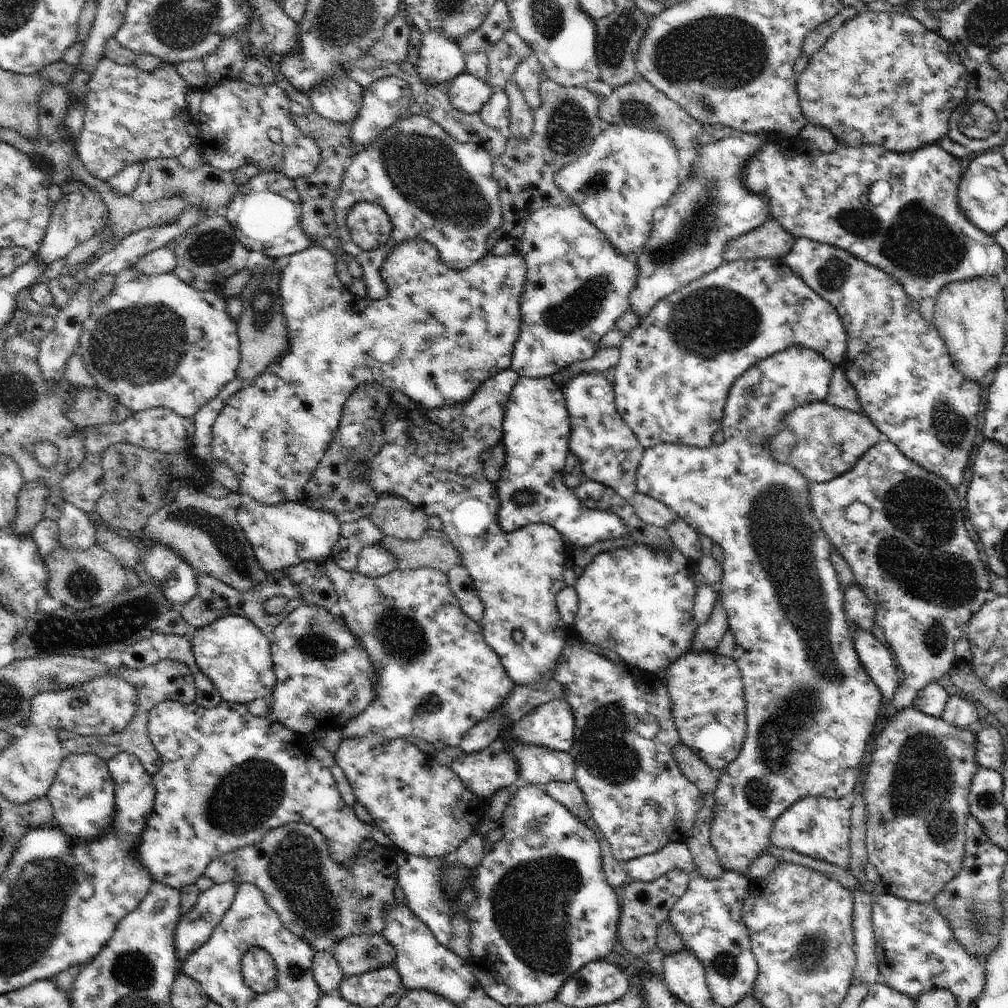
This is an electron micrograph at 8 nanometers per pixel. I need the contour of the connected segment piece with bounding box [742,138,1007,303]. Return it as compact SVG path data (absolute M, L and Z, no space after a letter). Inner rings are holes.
M799 138L793 139L780 139L779 142L769 141L766 142L766 146L762 146L754 156L750 156L748 164L746 164L746 169L742 170L742 182L744 182L745 190L748 190L748 194L757 194L760 196L768 196L768 207L763 209L768 214L770 214L769 220L776 220L786 232L789 232L797 238L808 238L808 240L815 240L816 242L821 242L822 244L831 244L832 246L837 246L838 248L846 250L858 258L858 260L864 260L868 264L878 266L880 270L890 274L896 282L902 284L904 292L907 296L910 296L912 300L919 303L920 300L924 298L935 298L936 294L939 294L940 290L952 282L962 282L962 280L974 280L974 278L990 278L990 276L998 276L1004 278L1004 272L1006 271L1006 254L1004 250L998 246L998 243L992 242L989 238L989 234L984 234L980 228L976 228L974 224L968 222L968 218L962 214L960 206L958 206L958 184L964 176L965 162L961 162L959 158L954 158L952 154L944 152L944 149L939 143L936 144L926 144L922 148L918 148L916 152L900 152L900 154L894 154L882 146L846 146L842 142L836 143L836 150L830 152L830 154L824 154L820 150L809 145ZM878 180L887 182L890 186L891 193L882 198L882 201L877 206L870 200L870 188L874 186Z

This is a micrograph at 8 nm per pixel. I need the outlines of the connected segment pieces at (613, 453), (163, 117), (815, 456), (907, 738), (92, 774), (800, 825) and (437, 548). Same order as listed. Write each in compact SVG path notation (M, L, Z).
M580 374L562 389L572 427L568 448L577 458L577 472L583 479L602 483L631 502L637 492L636 474L645 448L616 410L611 375Z
M103 56L98 62L98 66L92 72L92 78L88 82L88 98L86 101L86 116L84 117L84 130L80 132L80 138L77 138L75 142L75 149L78 153L79 159L84 164L84 168L94 177L103 181L109 181L113 176L116 176L119 172L122 172L126 166L130 164L136 164L136 162L145 162L154 159L171 159L179 158L179 156L188 150L188 147L192 145L192 138L190 138L189 126L194 122L194 118L188 110L188 100L186 100L186 94L188 94L189 84L178 74L176 65L170 63L163 63L162 66L155 68L153 71L144 71L134 64L116 64L114 60L110 60L108 56Z
M825 400L788 412L783 427L790 428L798 440L796 448L790 454L789 464L812 483L825 483L842 476L883 436L880 429L864 413L836 408L826 404Z
M913 706L900 710L896 716L888 718L886 726L874 740L874 752L872 752L871 761L868 765L868 776L864 782L864 800L866 800L866 818L865 818L865 847L867 850L867 859L873 864L880 873L880 881L884 890L888 894L893 894L902 900L908 902L927 903L932 902L939 892L960 870L964 862L964 842L966 842L965 830L966 821L969 817L969 802L967 796L969 793L972 777L978 769L976 762L976 740L975 727L964 726L956 727L948 724L941 716L936 718L926 713L916 710Z
M67 754L62 760L54 782L48 789L46 798L52 804L56 826L72 842L92 842L98 840L115 817L114 781L110 776L106 760L96 754Z
M852 793L841 799L819 796L797 800L774 822L774 830L770 836L771 844L847 869L852 862L850 854L852 802L854 802Z
M429 533L415 541L402 540L393 536L384 535L384 538L379 543L398 558L398 569L404 570L424 567L436 569L447 574L455 566L462 565L462 562L460 562L460 552L456 548L453 548L453 544L450 544L450 541L441 534Z

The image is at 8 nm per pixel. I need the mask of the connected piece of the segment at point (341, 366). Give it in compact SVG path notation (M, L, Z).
M412 238L412 240L404 240L400 244L396 244L392 248L392 252L386 256L382 268L382 280L388 285L388 296L382 299L370 300L361 298L350 292L350 289L344 286L336 272L336 259L332 252L324 249L322 246L310 246L304 252L297 252L290 256L286 261L283 269L282 278L280 280L280 296L282 296L282 314L286 318L286 326L288 326L288 344L281 352L281 355L264 372L248 385L235 392L224 404L224 408L216 417L212 425L212 442L211 442L211 458L222 461L238 479L239 487L236 493L248 494L254 498L256 502L266 506L276 506L282 502L298 502L302 498L302 493L308 480L312 478L318 464L322 460L324 453L330 448L330 443L334 440L334 435L339 429L339 422L347 403L352 396L352 392L360 386L360 384L382 384L384 388L392 390L400 390L404 392L408 398L411 398L415 404L424 406L426 410L434 408L448 408L448 406L456 406L456 404L464 404L472 398L472 392L476 392L476 388L482 382L496 376L498 372L502 372L507 368L511 368L512 351L514 344L518 342L520 336L520 328L522 328L522 314L520 314L520 298L524 292L524 284L526 284L526 276L528 276L528 268L526 268L526 260L520 254L512 254L512 256L490 256L486 255L482 260L472 264L466 270L458 271L448 268L434 244L422 240L422 238Z

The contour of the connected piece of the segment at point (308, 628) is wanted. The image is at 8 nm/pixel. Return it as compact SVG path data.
M306 604L290 612L270 634L272 660L276 675L276 684L269 701L270 714L286 728L301 735L307 733L341 729L362 714L374 700L376 690L374 684L378 680L376 668L368 658L360 640L350 632L346 622L340 616L332 614L330 610Z

